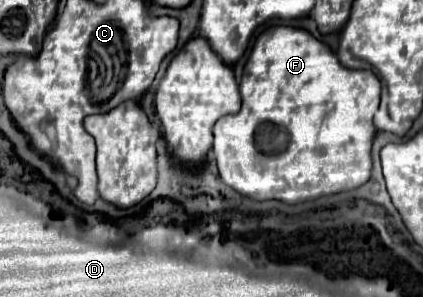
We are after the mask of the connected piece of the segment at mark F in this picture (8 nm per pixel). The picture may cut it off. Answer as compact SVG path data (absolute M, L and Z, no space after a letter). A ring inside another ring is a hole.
M274 26L274 28L268 28L266 32L262 32L258 38L256 38L256 44L250 52L250 58L244 66L244 74L242 74L242 82L240 82L240 96L242 96L242 108L238 114L232 114L232 116L222 116L216 124L214 124L214 156L216 156L216 162L218 162L218 170L220 170L220 178L224 184L228 184L230 188L234 188L236 192L240 192L242 196L248 196L248 198L254 198L254 200L280 200L280 202L286 202L286 204L298 204L298 202L306 202L306 200L316 200L320 196L330 196L330 194L338 194L338 192L346 192L346 190L354 190L354 188L360 188L362 184L366 184L372 176L372 156L370 156L370 150L372 150L372 140L374 140L374 134L376 134L376 128L372 124L372 116L374 112L378 110L378 104L380 104L380 90L382 90L382 84L380 80L370 72L370 70L350 70L350 68L344 68L336 54L326 46L322 44L320 40L316 40L310 32L302 30L302 28L290 28L290 26ZM262 124L274 124L274 126L280 126L288 132L290 136L290 142L288 142L288 148L280 154L264 154L260 152L262 148L260 146L270 146L270 144L258 144L258 128Z

